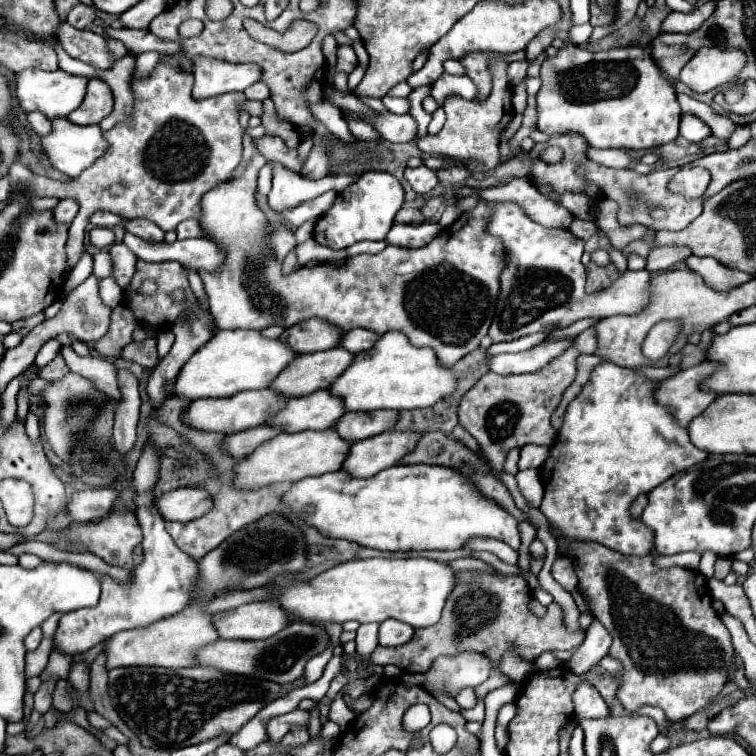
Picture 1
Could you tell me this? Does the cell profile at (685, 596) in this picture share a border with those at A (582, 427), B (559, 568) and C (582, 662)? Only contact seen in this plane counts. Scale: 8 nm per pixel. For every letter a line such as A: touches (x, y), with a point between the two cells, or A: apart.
A: touches (604, 546)
B: touches (574, 569)
C: touches (606, 630)

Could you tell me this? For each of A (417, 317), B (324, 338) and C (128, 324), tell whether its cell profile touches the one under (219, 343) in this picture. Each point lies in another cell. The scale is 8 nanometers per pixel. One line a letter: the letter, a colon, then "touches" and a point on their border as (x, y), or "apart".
A: touches (239, 328)
B: touches (289, 346)
C: apart

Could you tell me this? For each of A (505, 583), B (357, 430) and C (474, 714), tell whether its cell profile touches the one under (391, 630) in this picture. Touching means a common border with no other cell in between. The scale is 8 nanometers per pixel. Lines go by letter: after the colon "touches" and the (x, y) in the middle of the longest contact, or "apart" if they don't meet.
A: touches (400, 645)
B: apart
C: apart

